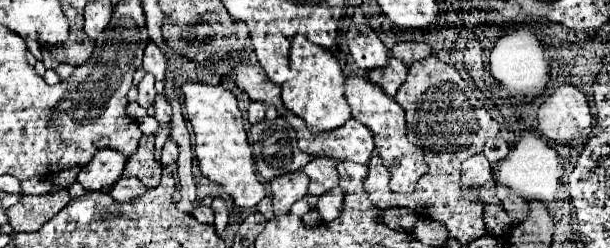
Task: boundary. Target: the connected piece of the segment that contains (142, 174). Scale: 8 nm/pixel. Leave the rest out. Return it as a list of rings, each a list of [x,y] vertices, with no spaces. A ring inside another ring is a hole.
[[[143,135],[139,139],[137,151],[125,163],[123,177],[137,177],[147,187],[159,185],[159,181],[161,181],[161,163],[157,163],[153,159],[153,145],[155,145],[153,135]]]

